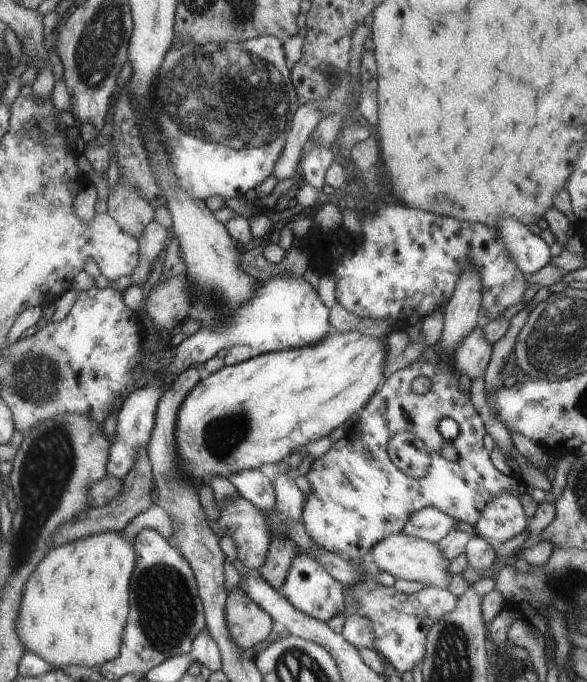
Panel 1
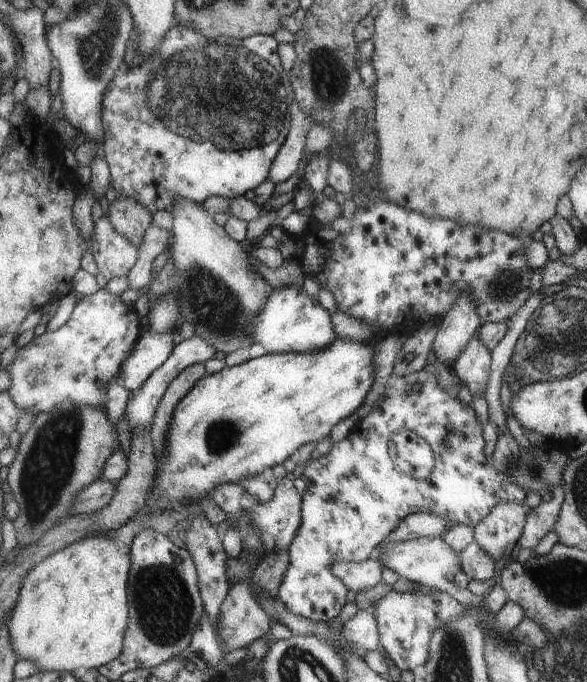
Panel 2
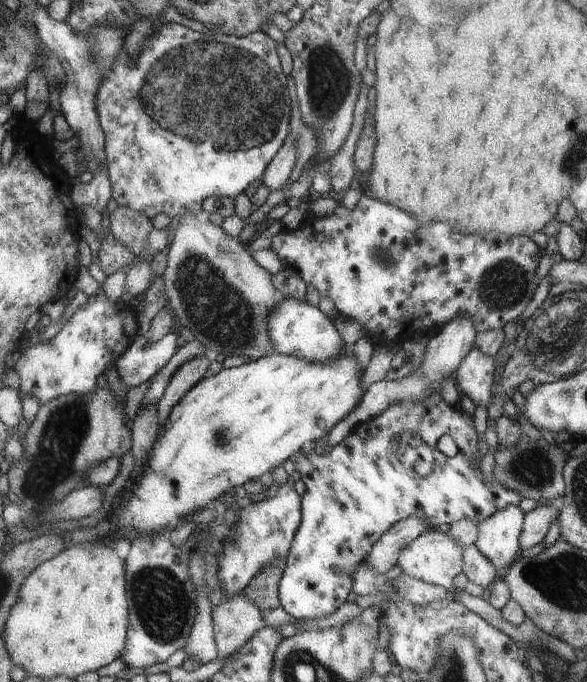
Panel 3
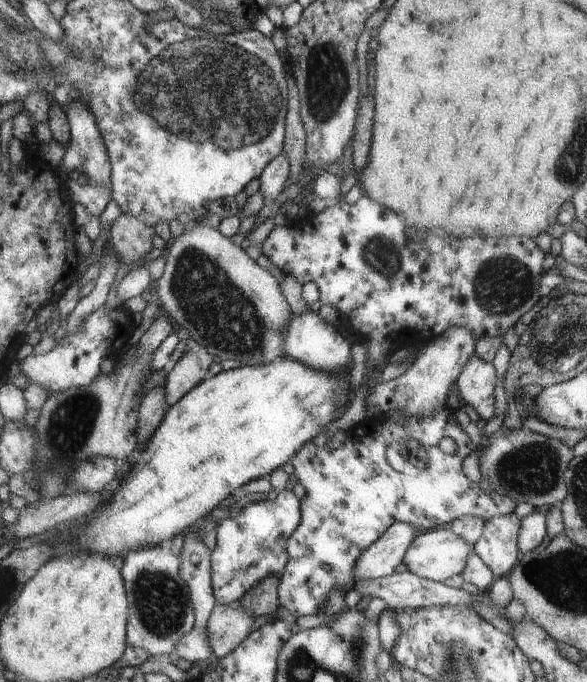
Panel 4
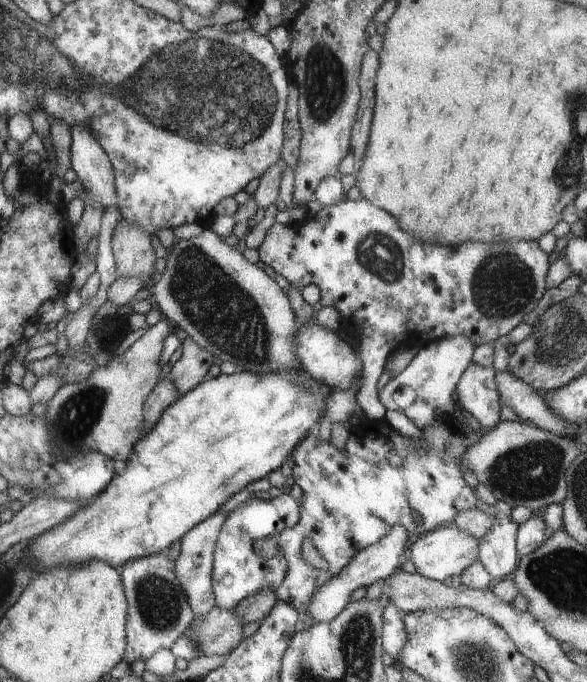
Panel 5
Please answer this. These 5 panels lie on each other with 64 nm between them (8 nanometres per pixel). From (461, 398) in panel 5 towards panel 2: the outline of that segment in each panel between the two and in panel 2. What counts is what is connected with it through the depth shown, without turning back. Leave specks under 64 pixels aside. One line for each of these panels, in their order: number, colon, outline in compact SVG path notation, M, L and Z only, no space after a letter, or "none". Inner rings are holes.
2: M479 330L473 334L473 338L465 344L465 350L457 360L451 364L451 372L457 382L467 384L467 388L473 392L483 392L487 374L489 374L489 348L479 340Z
3: M477 344L469 348L469 356L457 364L457 372L453 374L453 380L457 384L457 390L461 394L467 394L473 404L491 404L491 382L493 382L493 358L479 350Z
4: M473 352L473 356L469 356L469 364L465 364L465 370L461 376L457 376L457 384L453 388L465 404L473 406L483 422L493 416L495 368L489 360L483 360Z

